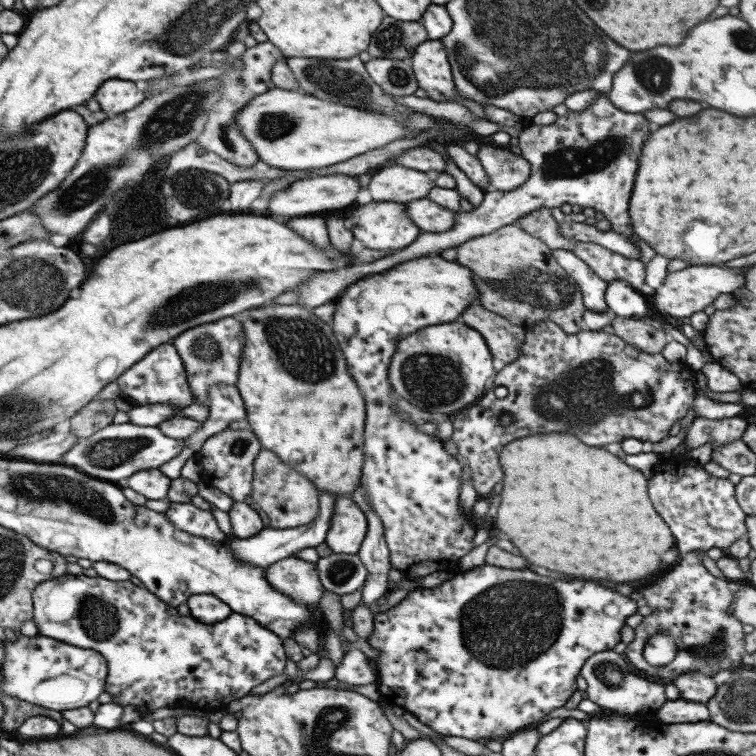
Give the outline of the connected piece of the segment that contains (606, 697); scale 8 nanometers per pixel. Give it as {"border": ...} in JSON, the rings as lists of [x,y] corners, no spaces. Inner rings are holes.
{"border":[[[612,650],[589,656],[581,665],[579,674],[587,684],[587,698],[606,712],[628,716],[645,715],[654,713],[666,701],[663,682],[651,682],[651,679],[645,680],[635,672],[629,672],[625,666],[625,657]]]}

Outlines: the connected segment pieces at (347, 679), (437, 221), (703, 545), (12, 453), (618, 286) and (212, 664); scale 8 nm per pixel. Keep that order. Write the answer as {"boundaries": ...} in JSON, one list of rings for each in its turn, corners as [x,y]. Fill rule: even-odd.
{"boundaries":[[[[347,642],[346,651],[342,653],[341,660],[335,667],[335,680],[359,686],[375,682],[376,677],[371,673],[371,667],[367,661],[367,656],[361,650]]],[[[427,198],[412,200],[406,203],[408,217],[423,232],[447,232],[454,226],[458,211],[452,211],[435,204]]],[[[686,454],[679,456],[670,455],[665,460],[658,460],[653,470],[653,478],[647,480],[647,494],[649,500],[653,502],[655,512],[661,516],[661,520],[669,526],[673,540],[675,540],[675,550],[677,552],[706,551],[710,548],[726,549],[732,542],[745,537],[746,515],[740,510],[740,506],[734,498],[734,485],[728,479],[715,478],[703,470],[703,467],[689,465]]],[[[73,431],[69,432],[71,434],[63,434],[63,436],[51,434],[49,440],[41,438],[41,440],[33,442],[33,444],[19,444],[13,450],[9,450],[5,456],[7,458],[25,458],[24,461],[35,458],[37,462],[45,462],[45,460],[47,462],[57,462],[59,456],[67,452],[69,447],[75,444],[75,440],[77,440],[77,436],[74,435]],[[59,438],[63,438],[63,442]]],[[[623,279],[606,282],[604,301],[615,316],[631,319],[645,319],[647,302],[644,295]]],[[[69,573],[51,580],[46,580],[37,584],[37,587],[31,592],[32,597],[32,621],[34,622],[37,632],[41,636],[57,640],[59,642],[70,644],[74,647],[86,648],[91,651],[98,652],[106,660],[108,673],[106,676],[104,690],[112,694],[112,702],[119,706],[133,706],[137,712],[143,715],[143,712],[153,712],[157,708],[189,708],[195,710],[213,710],[219,706],[227,706],[231,701],[240,699],[242,696],[248,694],[258,684],[269,680],[272,676],[277,676],[283,672],[285,666],[286,656],[282,645],[282,640],[273,634],[268,628],[263,628],[257,624],[256,620],[243,616],[237,613],[231,613],[223,620],[217,621],[213,624],[201,624],[197,622],[189,614],[182,616],[177,613],[175,608],[169,608],[167,604],[163,604],[161,600],[155,598],[151,592],[145,588],[138,588],[133,586],[127,580],[105,580],[100,576],[88,577],[86,575],[71,575]]]]}

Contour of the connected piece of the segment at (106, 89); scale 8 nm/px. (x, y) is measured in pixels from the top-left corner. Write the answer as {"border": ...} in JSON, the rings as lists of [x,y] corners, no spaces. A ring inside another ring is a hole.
{"border":[[[104,80],[92,96],[99,109],[107,114],[125,113],[141,104],[146,97],[138,83],[130,80]]]}

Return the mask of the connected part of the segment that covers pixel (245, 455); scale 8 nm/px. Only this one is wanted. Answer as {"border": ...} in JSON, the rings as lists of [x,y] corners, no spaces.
{"border":[[[227,428],[216,432],[204,440],[201,448],[193,457],[193,460],[201,466],[200,482],[205,487],[214,487],[221,491],[234,502],[244,503],[245,498],[250,498],[252,464],[260,450],[260,442],[251,429],[231,430]]]}

